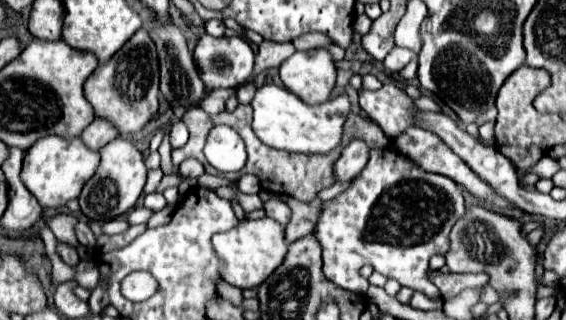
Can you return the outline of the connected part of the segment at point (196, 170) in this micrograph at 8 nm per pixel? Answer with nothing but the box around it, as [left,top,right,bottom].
[179,160,205,178]

